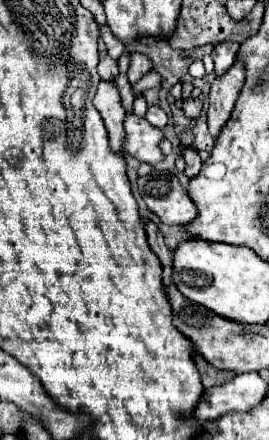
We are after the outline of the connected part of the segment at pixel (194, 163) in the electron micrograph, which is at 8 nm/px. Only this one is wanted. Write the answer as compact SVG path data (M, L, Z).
M188 150L188 154L184 154L184 160L186 160L186 168L184 168L184 174L188 178L194 178L200 168L202 168L202 160L198 156L198 150Z

